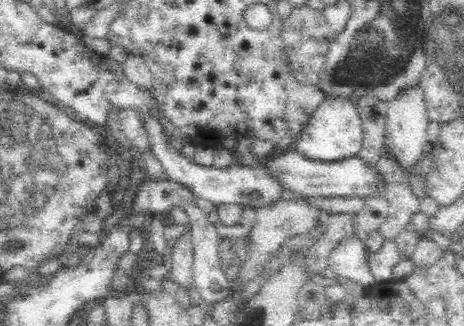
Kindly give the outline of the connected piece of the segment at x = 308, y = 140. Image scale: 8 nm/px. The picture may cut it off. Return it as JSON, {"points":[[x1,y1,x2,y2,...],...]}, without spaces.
{"points":[[325,97,314,110,308,124,302,128,296,140,288,147,301,158,313,162,339,162,356,157,362,148,362,123,355,104,343,97]]}

